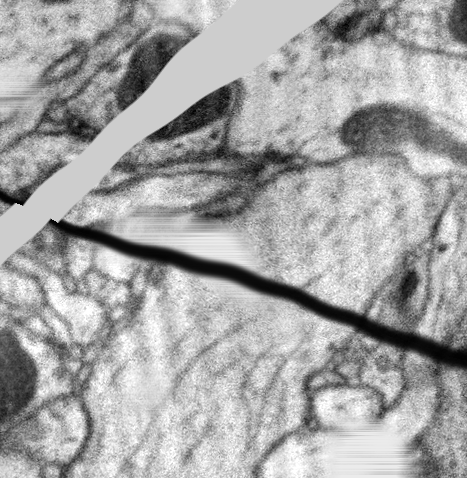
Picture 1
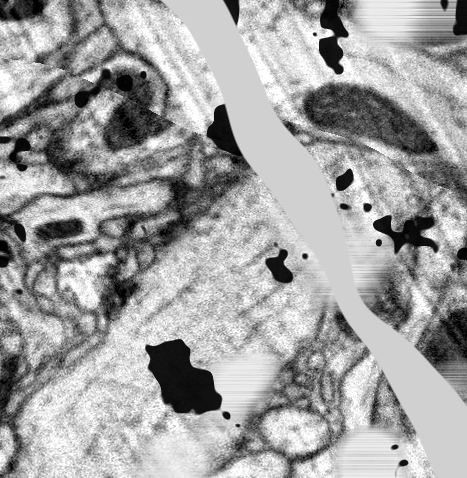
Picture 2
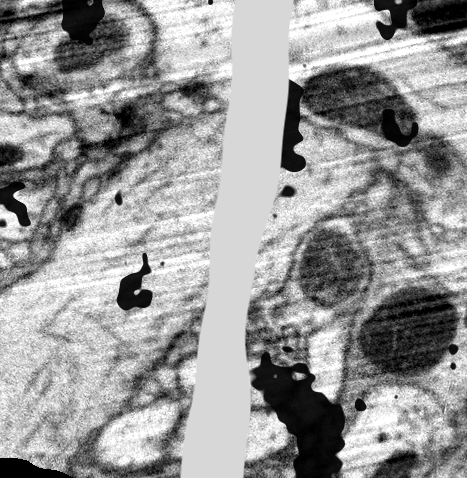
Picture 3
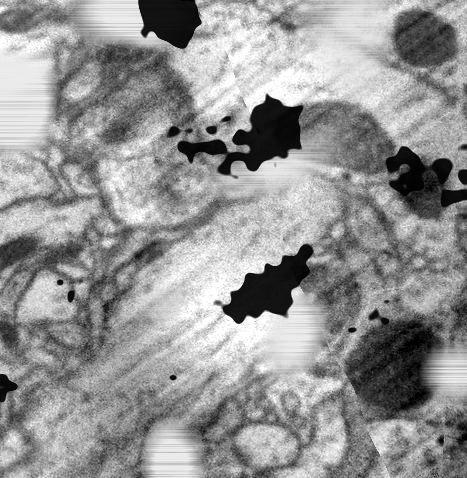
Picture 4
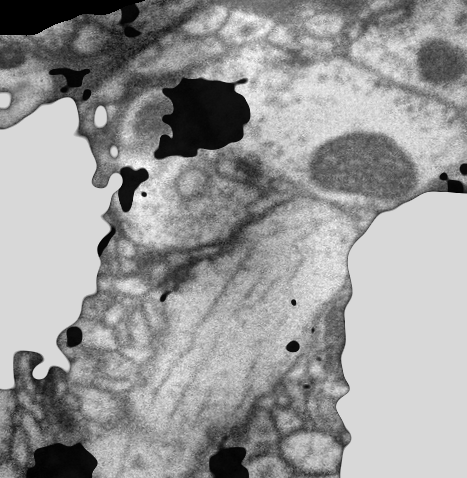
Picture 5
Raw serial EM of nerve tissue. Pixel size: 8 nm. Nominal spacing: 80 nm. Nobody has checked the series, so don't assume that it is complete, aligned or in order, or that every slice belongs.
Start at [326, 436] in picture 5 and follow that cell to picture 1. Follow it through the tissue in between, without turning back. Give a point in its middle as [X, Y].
[351, 409]

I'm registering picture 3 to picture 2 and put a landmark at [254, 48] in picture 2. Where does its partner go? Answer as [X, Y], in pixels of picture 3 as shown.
[210, 19]

